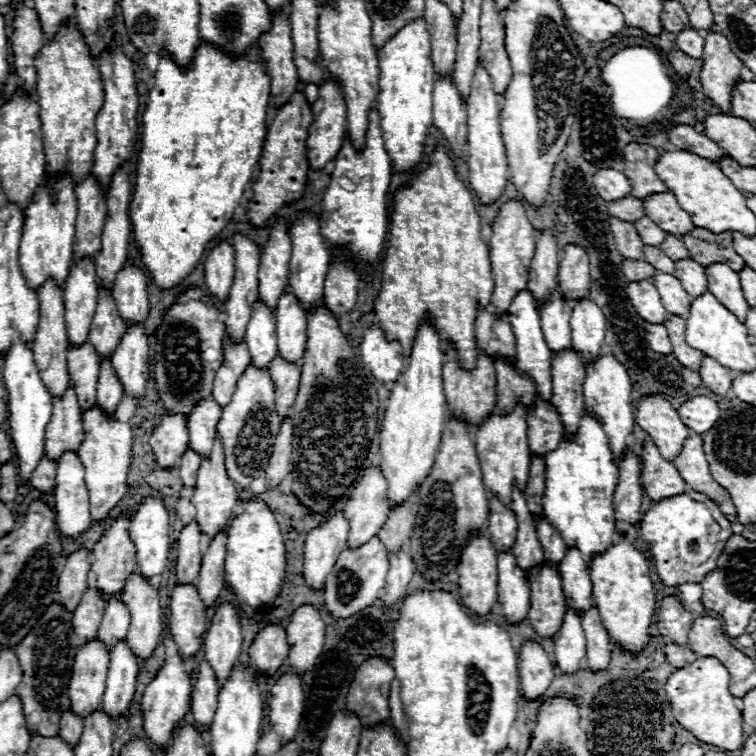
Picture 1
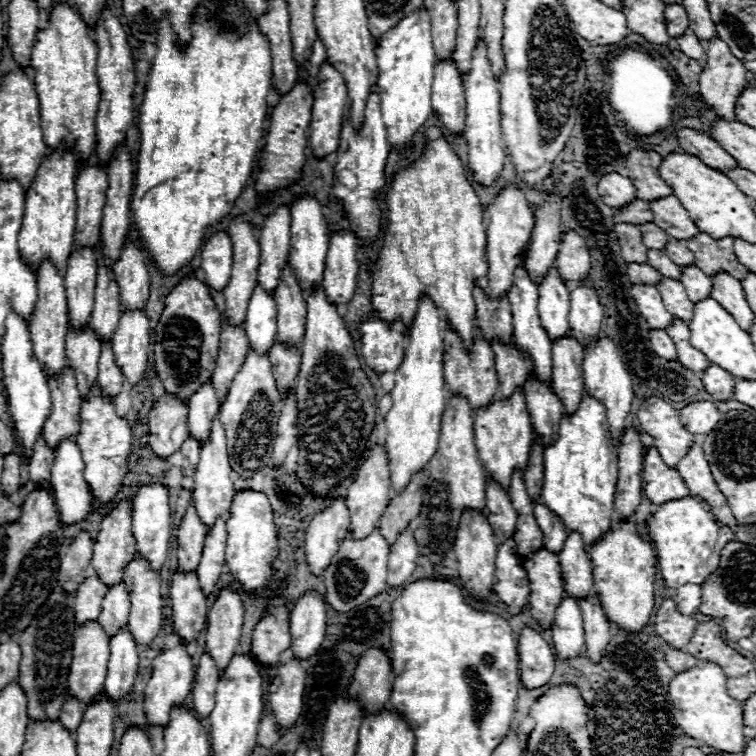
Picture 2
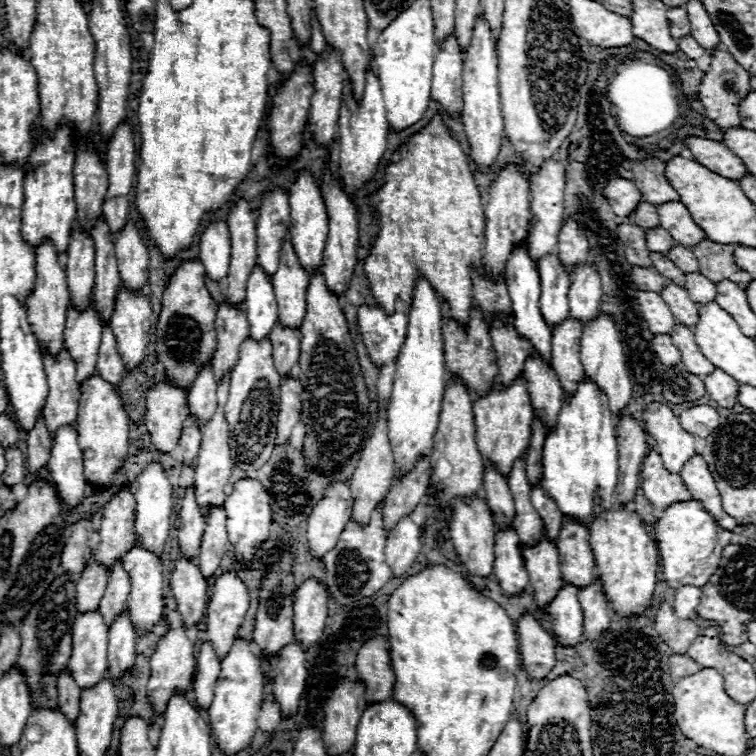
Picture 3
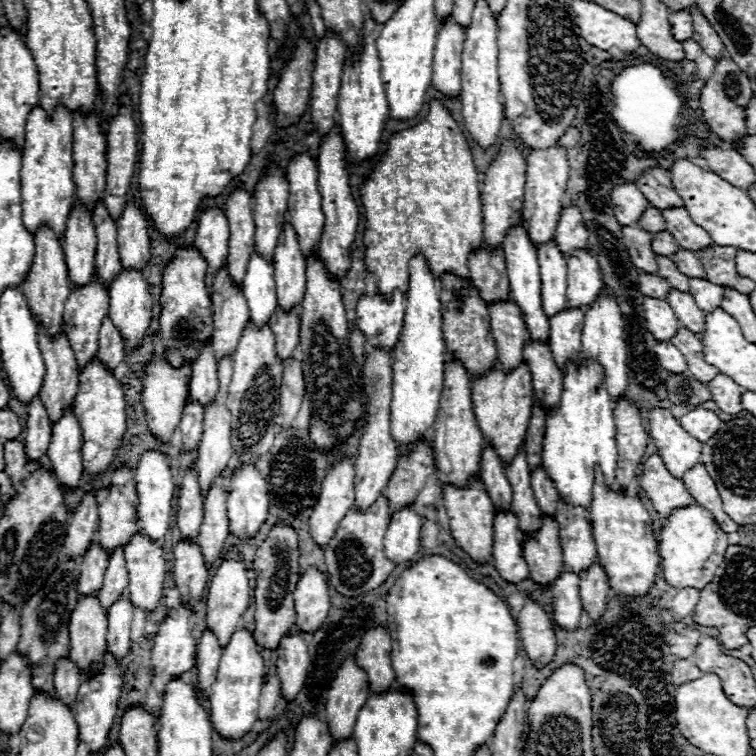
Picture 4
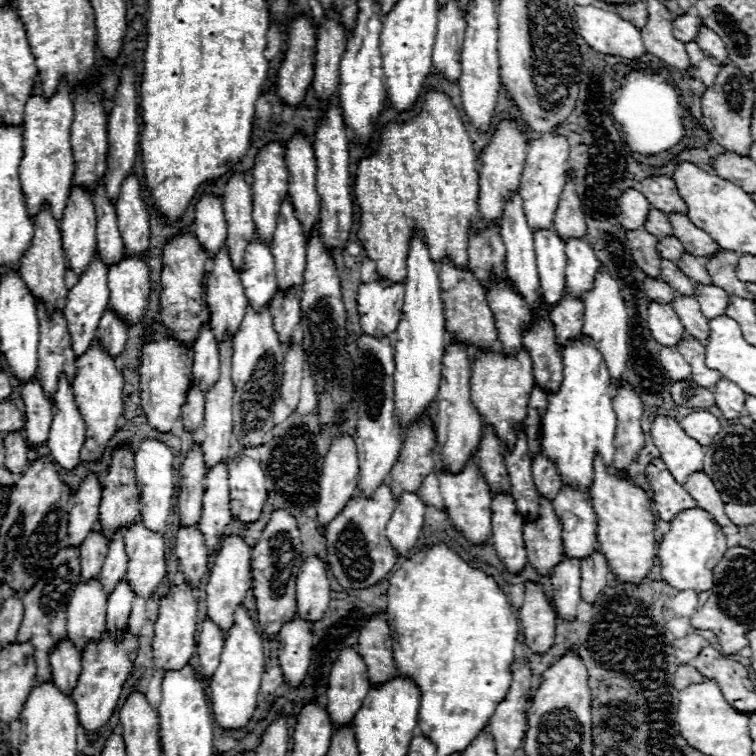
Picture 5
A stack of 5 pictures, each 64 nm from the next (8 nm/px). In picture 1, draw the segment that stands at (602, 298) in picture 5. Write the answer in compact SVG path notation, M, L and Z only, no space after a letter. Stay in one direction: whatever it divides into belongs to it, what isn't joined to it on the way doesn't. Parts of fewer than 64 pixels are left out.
M600 356L592 366L586 368L586 380L584 380L586 412L590 416L596 416L596 420L604 424L604 432L608 436L608 446L612 448L614 460L622 460L626 452L626 440L634 428L634 410L630 392L632 392L630 376L614 356Z

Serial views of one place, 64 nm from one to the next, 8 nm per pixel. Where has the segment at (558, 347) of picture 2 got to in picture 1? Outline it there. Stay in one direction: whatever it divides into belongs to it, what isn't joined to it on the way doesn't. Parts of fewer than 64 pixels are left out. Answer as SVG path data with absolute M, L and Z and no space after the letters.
M566 350L552 358L552 402L560 414L566 436L576 432L580 416L584 416L584 378L584 364L576 350Z

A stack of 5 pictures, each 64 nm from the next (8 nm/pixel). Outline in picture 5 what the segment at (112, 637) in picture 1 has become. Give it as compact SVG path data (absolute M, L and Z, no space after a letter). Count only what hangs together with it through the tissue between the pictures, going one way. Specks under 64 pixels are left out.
M116 532L114 540L108 544L108 556L100 574L100 582L106 596L110 596L116 584L120 584L120 580L126 578L126 562L128 562L128 556L124 550L124 534Z

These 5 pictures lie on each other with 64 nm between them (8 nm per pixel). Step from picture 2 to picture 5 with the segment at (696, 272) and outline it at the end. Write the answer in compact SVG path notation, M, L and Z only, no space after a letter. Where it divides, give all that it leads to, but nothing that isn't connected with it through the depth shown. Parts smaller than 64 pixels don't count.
M694 284L696 292L696 300L704 312L704 316L710 320L710 318L716 318L720 314L726 314L726 306L728 306L728 294L720 288L720 286L714 286L714 284Z

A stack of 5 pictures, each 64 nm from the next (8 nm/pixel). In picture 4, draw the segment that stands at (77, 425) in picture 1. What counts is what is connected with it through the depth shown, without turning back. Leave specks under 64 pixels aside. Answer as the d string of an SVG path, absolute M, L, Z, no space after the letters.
M40 328L40 352L46 366L44 388L40 396L50 424L54 426L62 418L64 408L74 406L78 392L78 364L64 334L48 338L44 328Z

